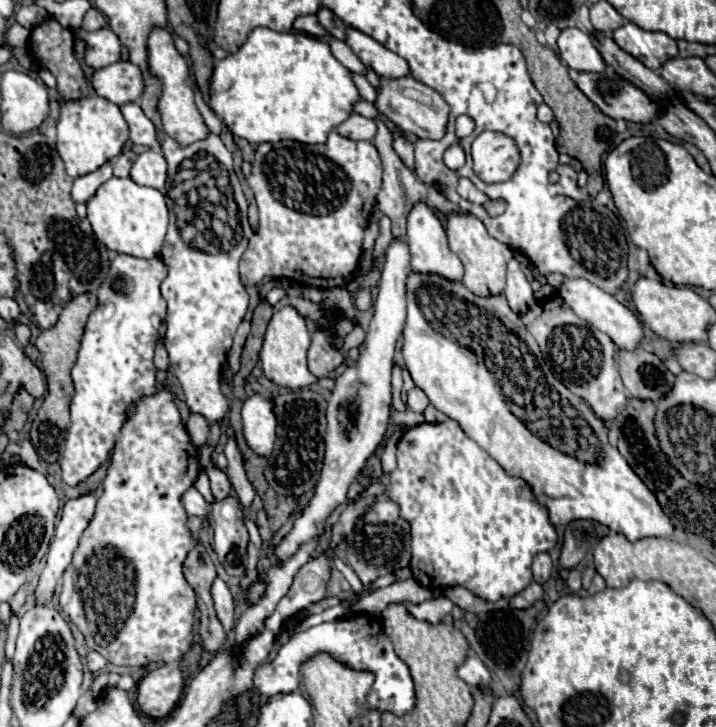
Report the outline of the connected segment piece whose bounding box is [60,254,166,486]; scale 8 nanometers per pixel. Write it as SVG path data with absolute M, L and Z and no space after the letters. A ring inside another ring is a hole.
M118 254L110 262L108 278L95 293L98 306L86 322L78 360L72 368L76 388L70 402L72 426L66 432L66 444L60 460L62 480L68 486L78 486L108 460L118 440L118 432L128 420L128 410L142 396L154 396L158 392L158 370L152 360L154 346L158 342L158 328L166 316L166 300L160 296L160 282L164 278L166 266L160 258L142 260ZM114 278L124 282L124 292L112 290Z

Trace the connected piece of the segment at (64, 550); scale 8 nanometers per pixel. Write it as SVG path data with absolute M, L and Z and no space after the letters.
M86 494L86 496L80 496L78 500L68 500L66 506L62 508L62 518L56 526L56 536L54 540L50 542L50 550L48 550L48 562L46 562L46 568L44 572L40 574L40 580L38 580L38 586L34 590L34 598L36 598L36 604L50 604L50 600L54 598L54 592L58 588L58 582L62 580L66 568L72 564L72 556L78 548L78 540L82 536L82 532L88 528L92 516L94 516L94 506L96 506L96 496L94 494Z

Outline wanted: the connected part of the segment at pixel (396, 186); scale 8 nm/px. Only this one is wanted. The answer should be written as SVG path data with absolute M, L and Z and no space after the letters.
M376 118L374 122L378 124L378 132L376 132L372 144L376 146L376 150L378 150L380 158L382 158L382 166L384 166L384 184L382 184L382 190L380 190L376 202L378 202L380 212L386 214L386 216L392 220L392 238L406 238L406 216L408 216L408 212L410 212L410 206L416 204L418 200L430 204L430 206L436 208L436 210L442 210L444 214L450 214L450 212L454 212L454 210L460 210L460 208L454 206L450 200L446 200L442 194L438 194L438 192L432 190L430 186L422 184L422 182L418 180L418 176L414 176L414 172L404 166L404 162L400 160L400 156L398 156L398 154L394 152L394 148L392 148L392 134L390 134L390 130L386 128L386 124L384 124L382 120L378 120L378 118Z

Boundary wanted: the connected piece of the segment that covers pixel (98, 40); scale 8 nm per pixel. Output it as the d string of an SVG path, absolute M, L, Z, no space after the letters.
M100 28L96 32L78 30L78 38L86 42L86 64L90 68L104 68L120 60L120 40L110 28Z

